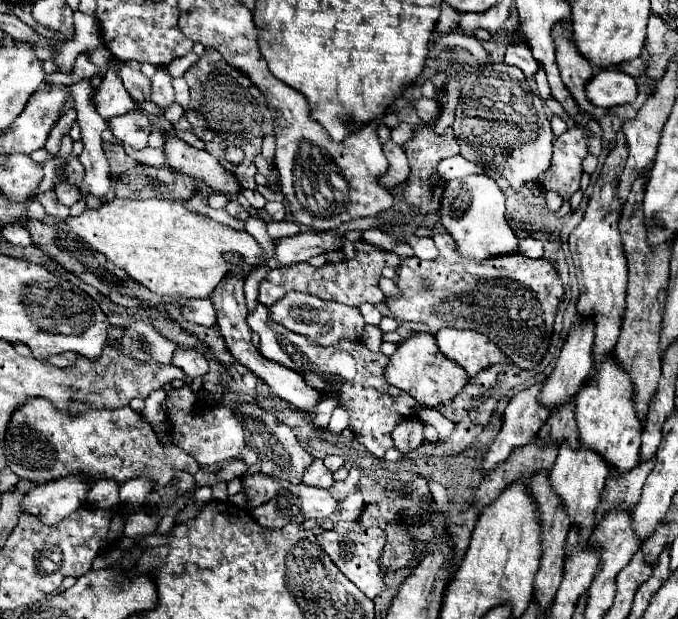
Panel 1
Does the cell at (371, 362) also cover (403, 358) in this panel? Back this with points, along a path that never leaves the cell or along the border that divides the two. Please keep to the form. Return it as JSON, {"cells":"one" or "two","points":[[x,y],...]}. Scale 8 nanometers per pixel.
{"cells":"two","points":[[389,358],[389,363],[384,373],[385,380],[390,385],[409,393],[421,406]]}

